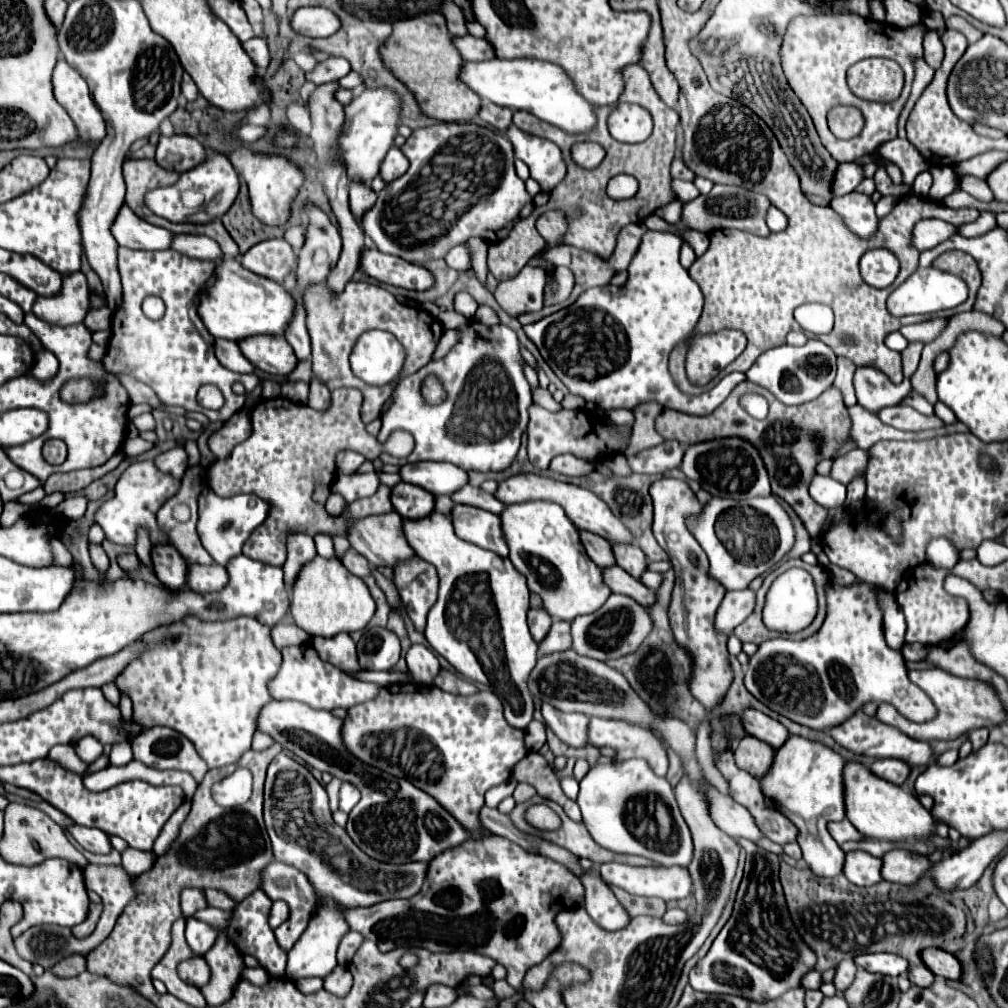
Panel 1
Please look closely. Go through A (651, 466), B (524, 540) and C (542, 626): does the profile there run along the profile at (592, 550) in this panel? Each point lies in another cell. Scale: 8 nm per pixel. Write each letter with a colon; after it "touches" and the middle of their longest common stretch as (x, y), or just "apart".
A: apart
B: touches (586, 551)
C: apart

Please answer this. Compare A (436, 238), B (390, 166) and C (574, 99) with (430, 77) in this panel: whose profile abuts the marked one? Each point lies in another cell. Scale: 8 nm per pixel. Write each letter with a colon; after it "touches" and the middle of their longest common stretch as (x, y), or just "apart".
A: touches (455, 122)
B: apart
C: touches (468, 85)

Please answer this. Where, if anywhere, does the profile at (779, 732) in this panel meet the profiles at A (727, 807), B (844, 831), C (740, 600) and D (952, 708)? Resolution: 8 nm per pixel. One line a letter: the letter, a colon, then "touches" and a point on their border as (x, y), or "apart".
A: apart
B: apart
C: apart
D: apart

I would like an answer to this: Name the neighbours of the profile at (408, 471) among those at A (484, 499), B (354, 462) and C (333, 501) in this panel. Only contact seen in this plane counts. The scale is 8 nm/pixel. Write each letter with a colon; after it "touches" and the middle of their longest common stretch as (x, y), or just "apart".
A: touches (459, 488)
B: apart
C: apart

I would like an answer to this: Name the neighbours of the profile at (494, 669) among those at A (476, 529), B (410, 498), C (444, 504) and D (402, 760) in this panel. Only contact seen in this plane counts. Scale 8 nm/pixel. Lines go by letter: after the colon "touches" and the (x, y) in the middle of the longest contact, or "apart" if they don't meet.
A: touches (473, 542)
B: touches (421, 518)
C: touches (442, 513)
D: touches (503, 708)

